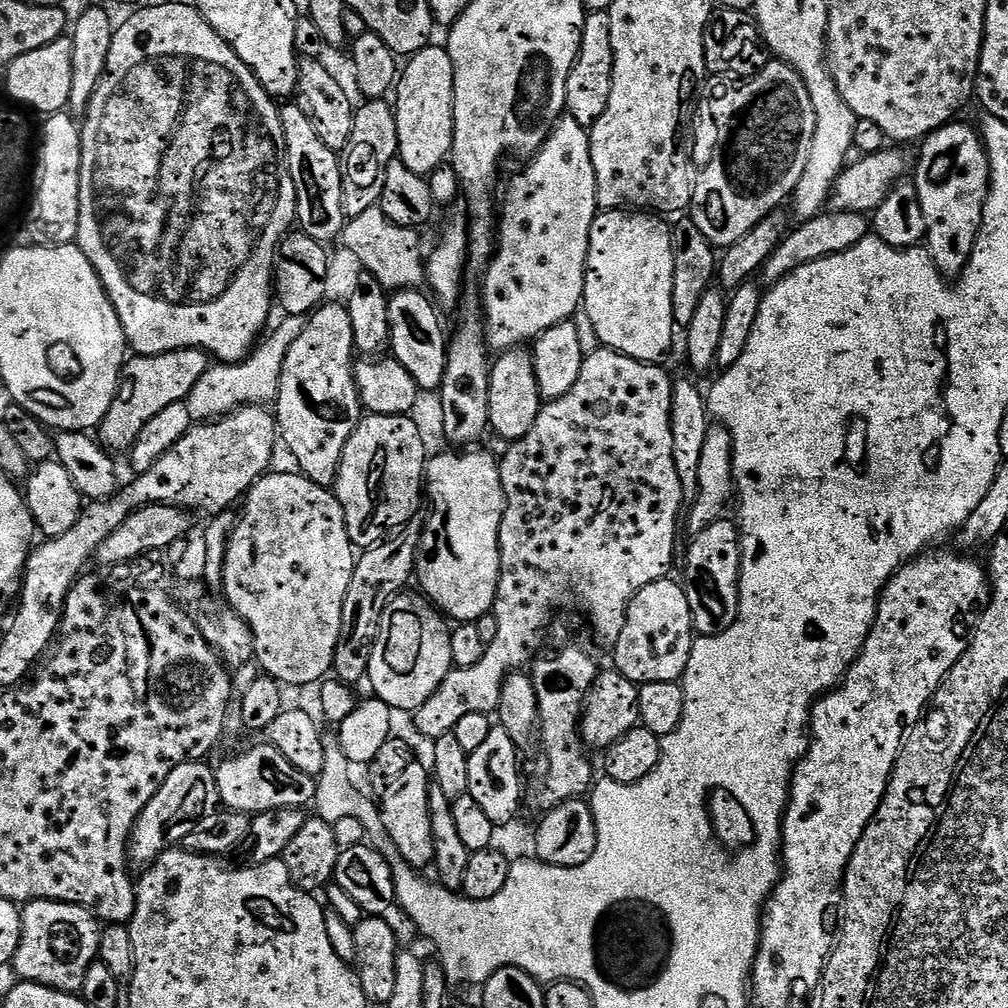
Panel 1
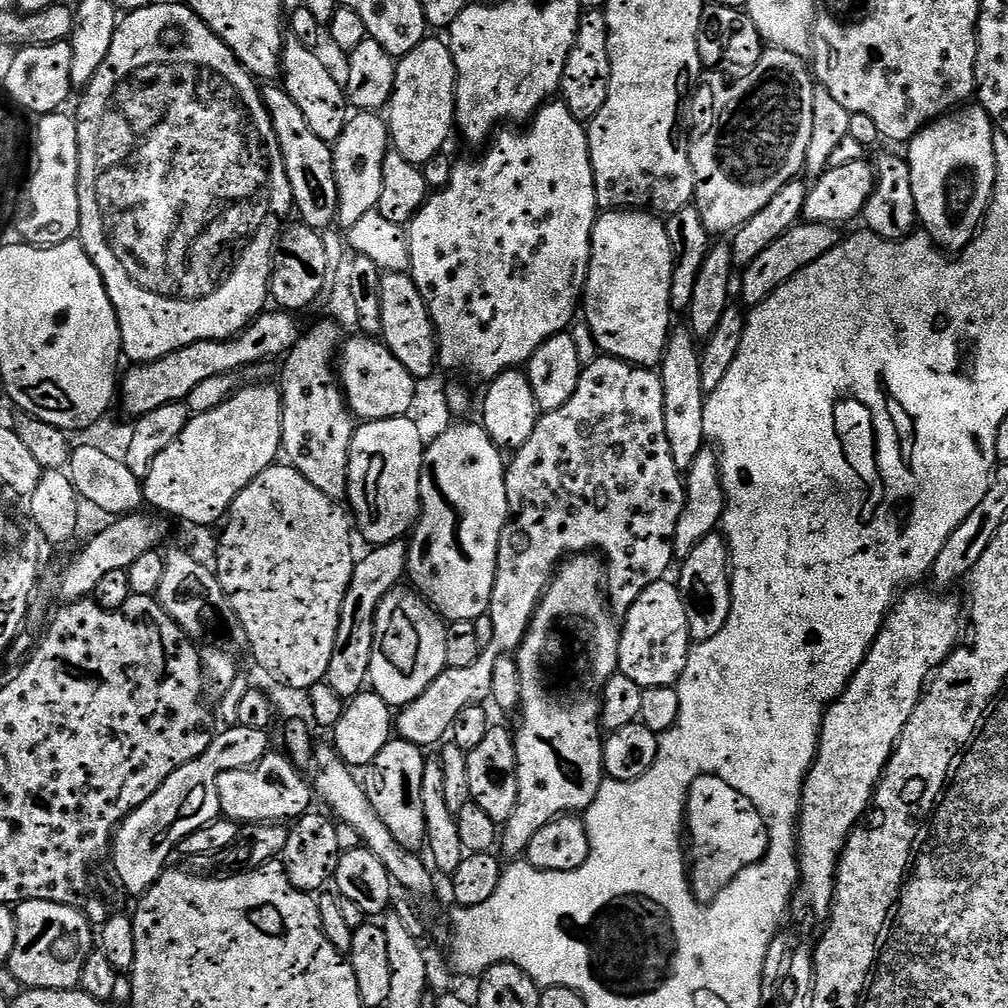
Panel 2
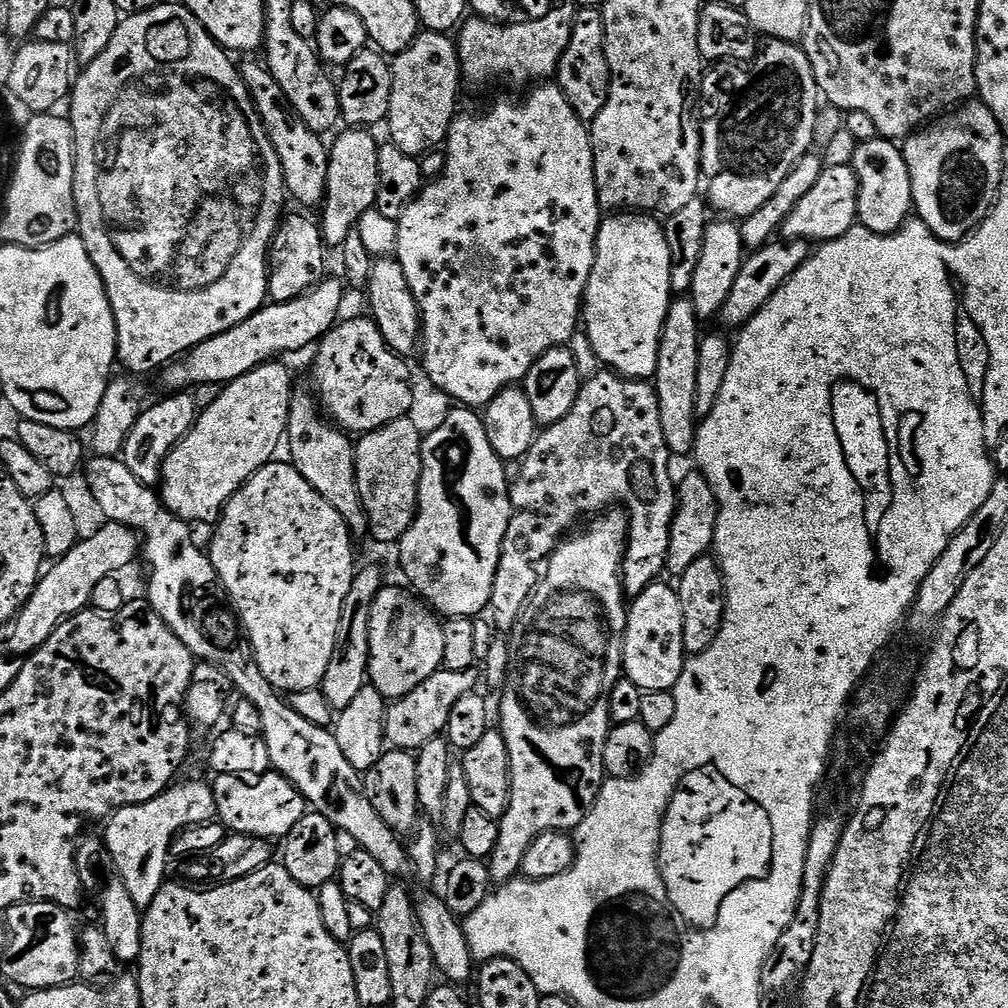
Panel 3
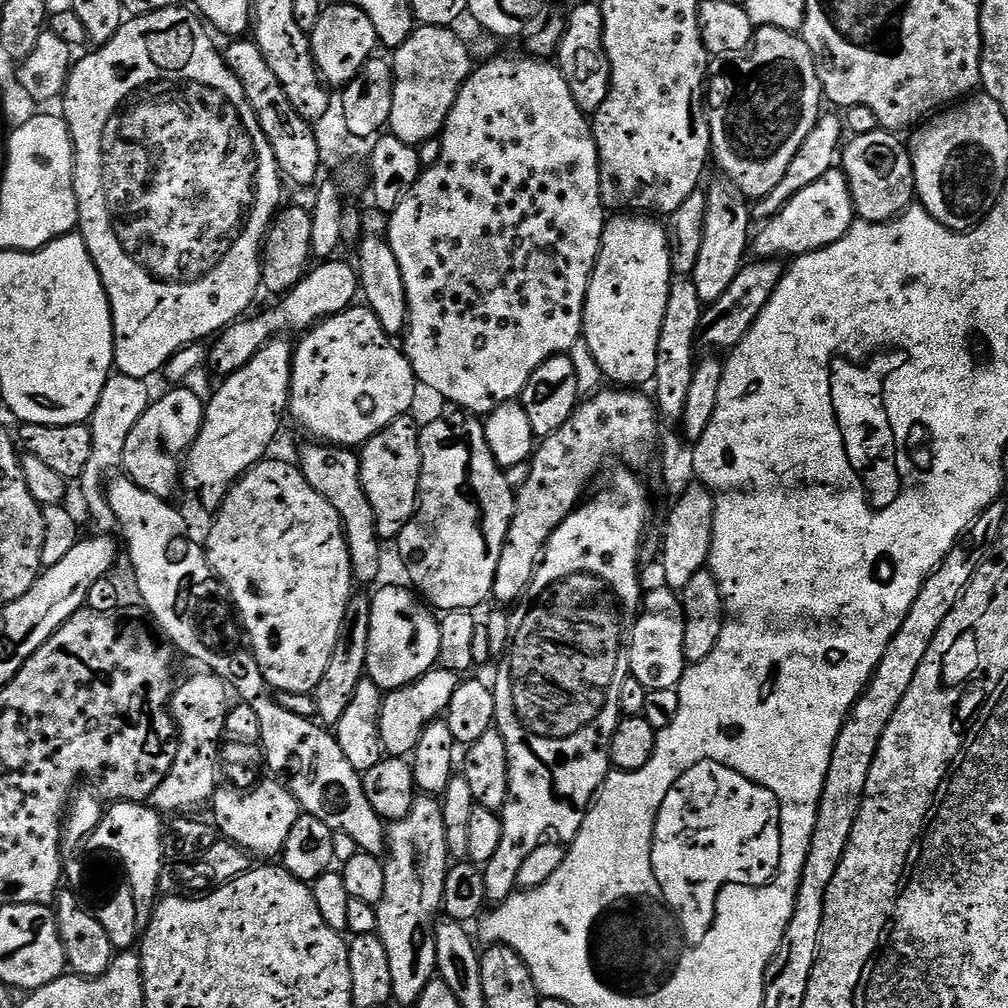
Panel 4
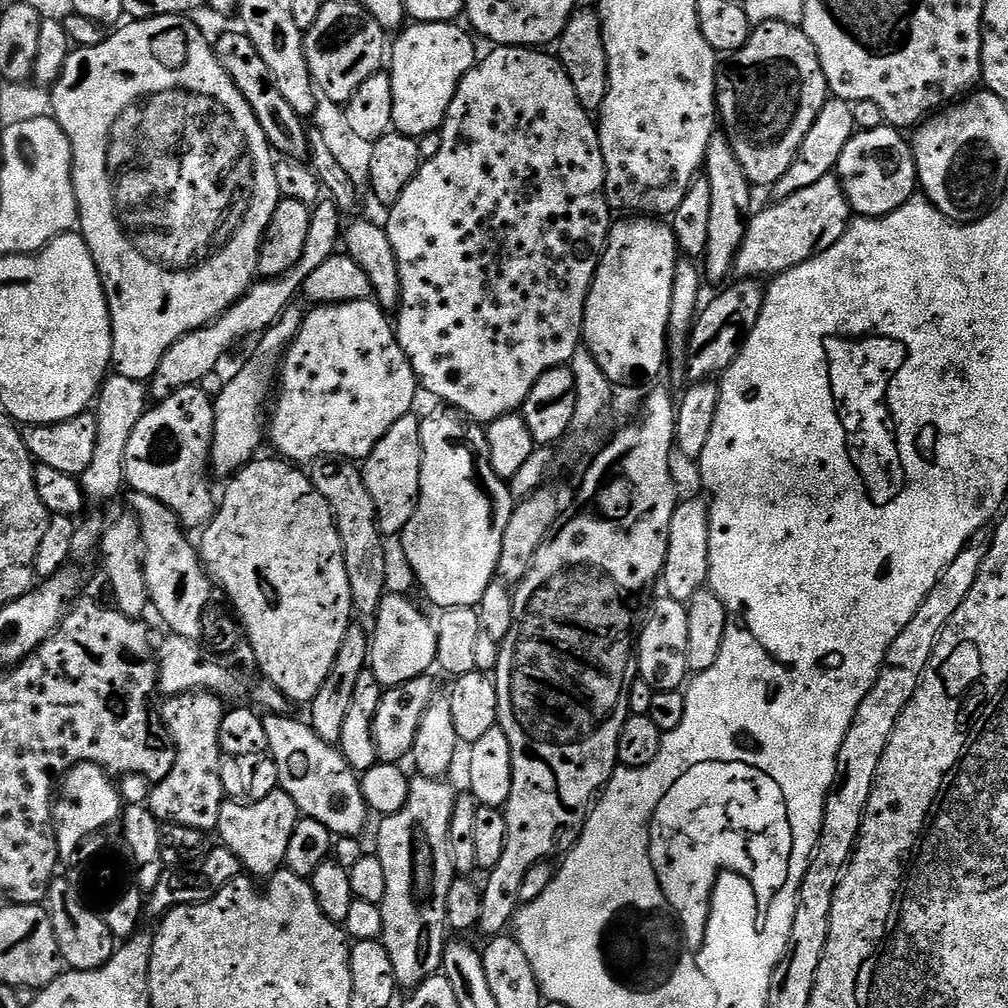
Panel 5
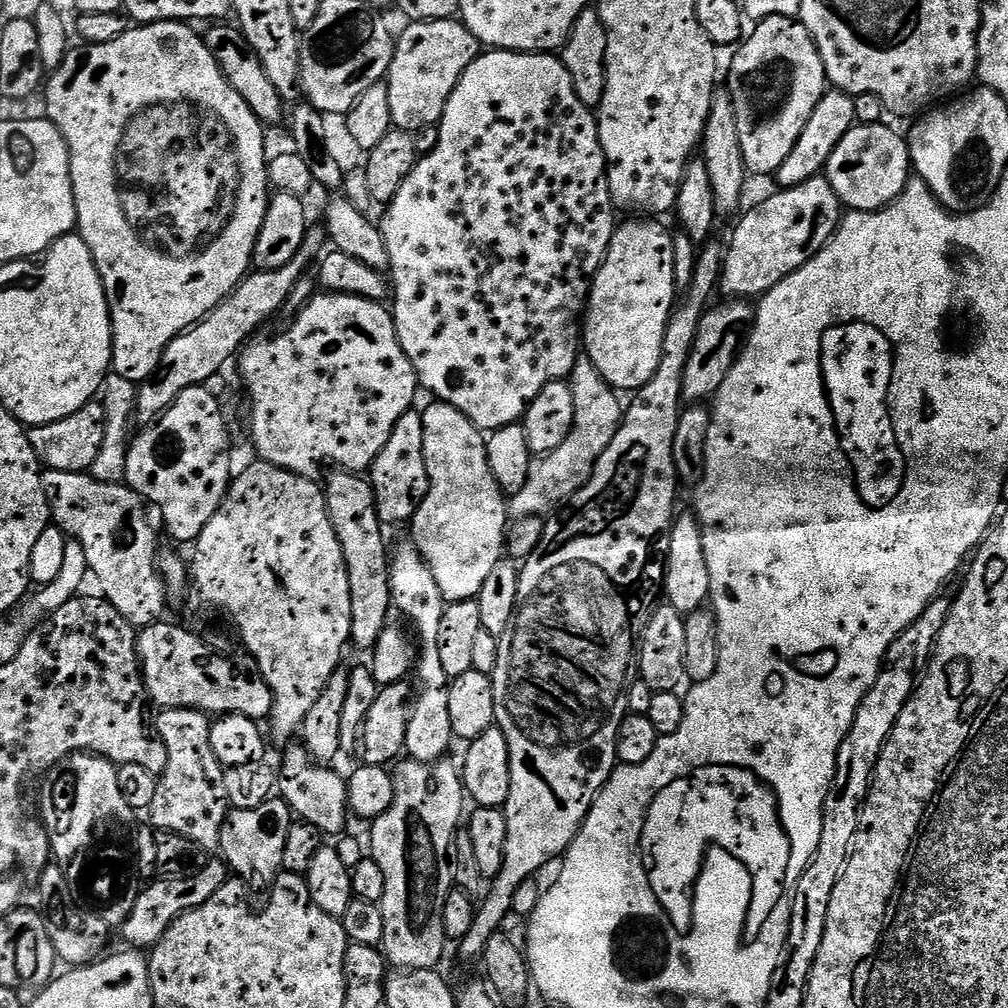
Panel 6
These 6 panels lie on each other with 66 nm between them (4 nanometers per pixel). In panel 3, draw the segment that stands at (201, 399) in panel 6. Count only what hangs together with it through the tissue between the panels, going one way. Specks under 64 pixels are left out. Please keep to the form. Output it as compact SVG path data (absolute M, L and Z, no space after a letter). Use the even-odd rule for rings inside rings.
M168 394L165 400L152 404L143 409L134 422L130 434L124 443L122 459L124 465L143 484L156 486L160 483L160 473L164 470L164 459L170 454L170 450L186 433L192 429L192 424L198 415L198 405L195 395L192 394Z

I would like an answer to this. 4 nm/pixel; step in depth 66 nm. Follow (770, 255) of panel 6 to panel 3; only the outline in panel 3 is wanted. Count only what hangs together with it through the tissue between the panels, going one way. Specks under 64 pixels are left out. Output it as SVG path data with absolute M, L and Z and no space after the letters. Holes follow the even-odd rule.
M851 163L831 164L825 167L824 172L814 182L814 190L798 202L794 208L794 214L786 218L782 229L782 236L785 240L836 240L839 236L844 236L852 227L857 227L858 217L858 196L860 194L860 182L856 177L856 171Z

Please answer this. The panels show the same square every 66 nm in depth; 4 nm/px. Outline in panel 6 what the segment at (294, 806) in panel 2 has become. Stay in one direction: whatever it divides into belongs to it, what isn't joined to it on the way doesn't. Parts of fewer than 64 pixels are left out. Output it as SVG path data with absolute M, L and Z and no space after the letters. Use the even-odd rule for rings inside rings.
M269 798L256 809L229 811L220 831L219 855L239 879L253 889L264 888L276 883L284 863L282 850L286 850L286 834L294 823L294 813L282 798ZM256 887L256 888L255 888Z

